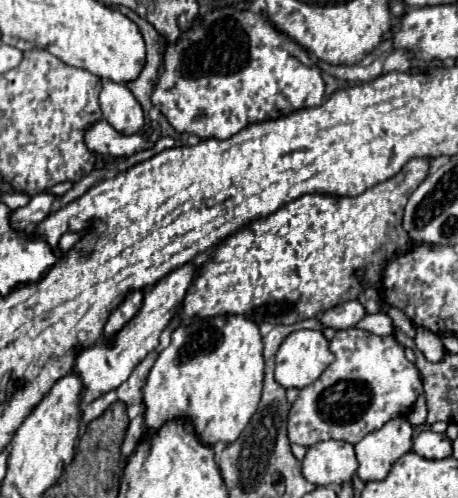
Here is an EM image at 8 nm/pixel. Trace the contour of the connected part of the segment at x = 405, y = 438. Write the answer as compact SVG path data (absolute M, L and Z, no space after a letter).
M398 416L398 418L392 418L388 420L380 430L374 430L370 434L366 434L356 446L356 458L358 458L358 476L364 480L364 482L370 482L370 480L384 480L392 468L392 464L402 456L406 454L410 448L412 448L412 424L408 422L406 416Z

